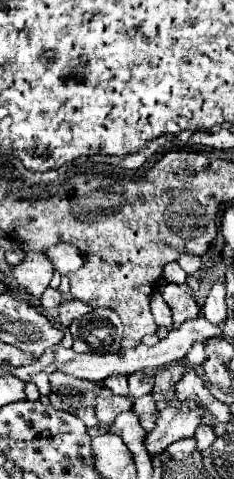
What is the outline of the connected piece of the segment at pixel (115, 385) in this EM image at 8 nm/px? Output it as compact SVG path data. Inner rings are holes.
M112 374L106 380L102 380L102 384L108 386L114 394L126 394L128 392L128 388L126 388L126 376L124 374Z

